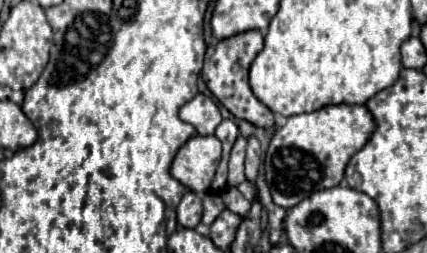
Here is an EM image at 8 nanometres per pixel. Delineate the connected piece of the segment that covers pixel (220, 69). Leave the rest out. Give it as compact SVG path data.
M258 29L252 31L244 31L238 35L232 35L228 39L218 41L216 45L210 45L206 49L206 57L204 57L204 67L202 67L202 77L208 85L208 89L212 91L212 95L236 117L236 119L244 119L256 127L272 127L274 125L274 113L256 99L256 95L252 93L250 85L248 85L248 67L252 63L252 59L256 57L256 51L260 51L260 47L264 45L264 37Z

